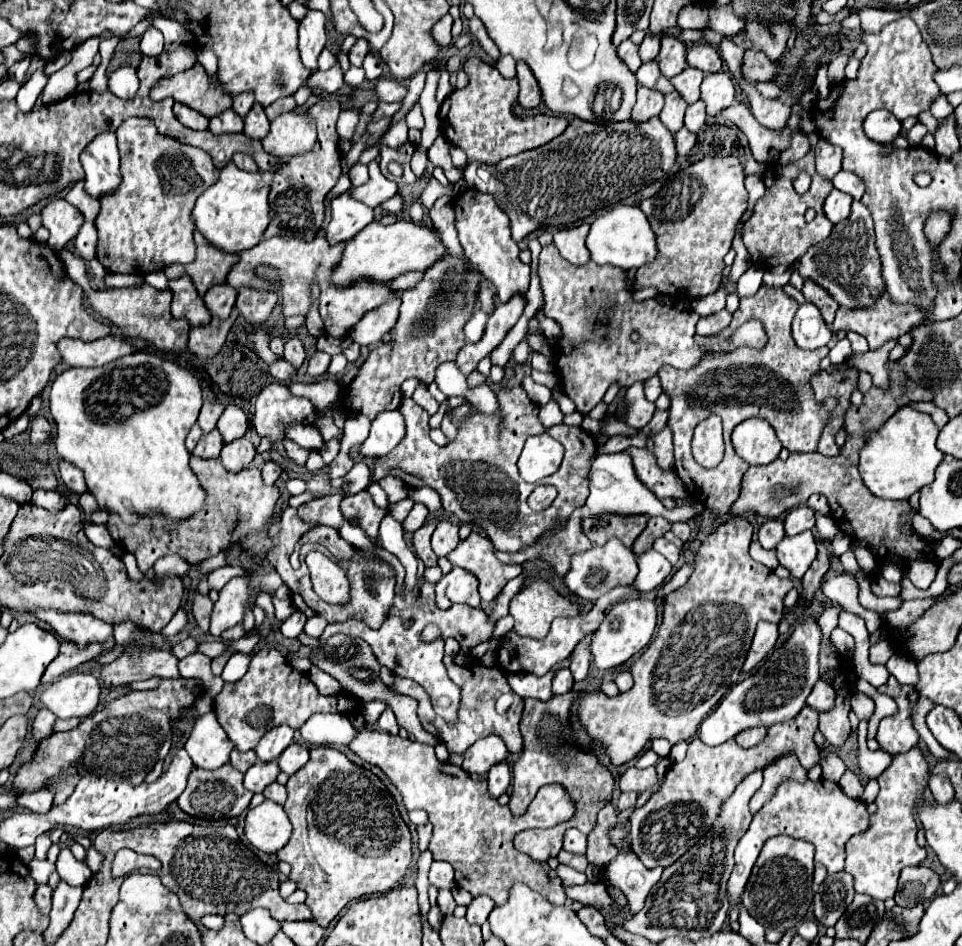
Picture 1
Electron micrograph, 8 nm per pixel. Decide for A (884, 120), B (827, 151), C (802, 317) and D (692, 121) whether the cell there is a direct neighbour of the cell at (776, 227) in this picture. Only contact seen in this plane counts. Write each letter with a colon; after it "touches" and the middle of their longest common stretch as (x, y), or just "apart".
A: apart
B: touches (816, 169)
C: apart
D: apart

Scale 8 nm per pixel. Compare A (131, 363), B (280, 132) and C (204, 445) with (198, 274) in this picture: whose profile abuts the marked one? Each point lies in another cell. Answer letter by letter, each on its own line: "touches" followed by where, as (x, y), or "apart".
A: apart
B: apart
C: apart

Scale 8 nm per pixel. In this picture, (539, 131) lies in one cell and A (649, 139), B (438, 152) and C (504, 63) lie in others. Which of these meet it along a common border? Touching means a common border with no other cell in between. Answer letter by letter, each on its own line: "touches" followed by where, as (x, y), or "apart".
A: touches (521, 152)
B: touches (446, 138)
C: touches (502, 75)

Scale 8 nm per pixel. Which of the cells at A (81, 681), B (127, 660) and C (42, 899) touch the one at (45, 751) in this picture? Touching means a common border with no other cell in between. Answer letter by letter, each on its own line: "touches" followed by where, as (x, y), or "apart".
A: touches (89, 714)
B: touches (170, 678)
C: apart

